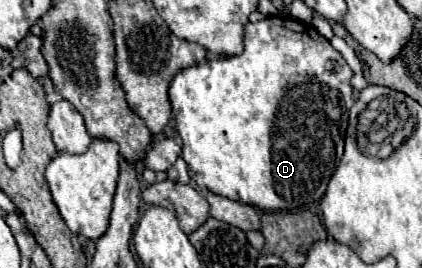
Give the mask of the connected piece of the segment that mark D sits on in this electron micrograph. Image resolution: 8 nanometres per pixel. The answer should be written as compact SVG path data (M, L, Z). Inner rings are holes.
M268 16L256 24L246 24L244 28L244 52L240 56L228 56L228 58L220 58L220 60L210 60L206 64L196 64L190 68L184 68L176 74L176 78L170 84L170 102L172 102L172 114L176 118L176 130L184 142L182 146L182 158L186 160L188 168L196 174L196 178L200 180L202 174L202 182L204 186L220 196L226 196L230 200L242 200L242 204L250 204L256 206L260 210L296 210L296 208L304 208L316 200L320 200L326 192L326 186L336 170L336 158L342 158L344 152L344 132L348 126L348 110L354 104L354 92L350 86L350 76L352 70L348 68L348 64L344 62L344 58L340 56L340 52L336 52L330 42L320 36L314 26L310 24L302 24L298 20L292 18L282 18L282 16ZM286 26L306 26L306 30L302 32L294 32Z

